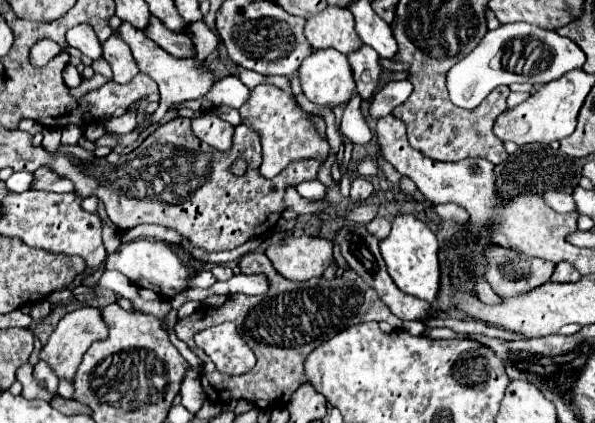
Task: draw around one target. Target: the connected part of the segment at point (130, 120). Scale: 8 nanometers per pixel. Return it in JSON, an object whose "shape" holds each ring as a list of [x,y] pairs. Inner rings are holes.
{"shape":[[[128,107],[124,115],[120,117],[112,117],[108,123],[104,123],[104,129],[108,133],[120,133],[120,135],[126,135],[130,133],[134,127],[136,127],[136,107]]]}

